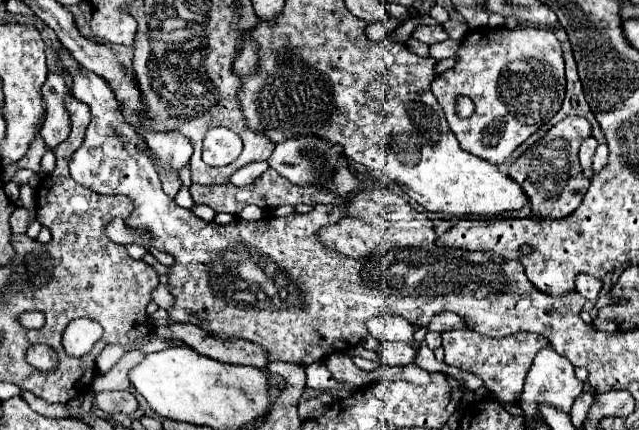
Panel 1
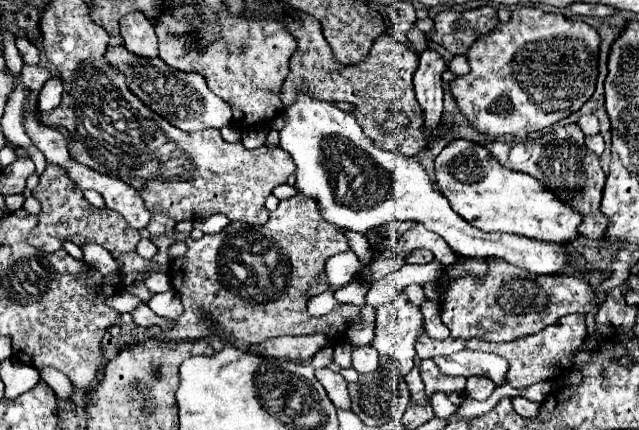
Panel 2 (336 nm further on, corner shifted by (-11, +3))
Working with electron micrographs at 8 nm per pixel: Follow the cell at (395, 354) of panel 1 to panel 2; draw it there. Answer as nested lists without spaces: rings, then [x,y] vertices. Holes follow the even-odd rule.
[[[362,346],[352,350],[352,368],[358,374],[376,372],[378,370],[378,352],[372,346]]]

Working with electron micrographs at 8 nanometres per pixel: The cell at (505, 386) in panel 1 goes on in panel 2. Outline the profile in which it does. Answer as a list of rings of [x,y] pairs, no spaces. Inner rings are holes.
[[[570,314],[570,316],[562,316],[556,324],[544,328],[542,332],[534,334],[534,336],[524,336],[520,340],[514,342],[484,342],[484,340],[468,340],[466,348],[470,350],[482,350],[482,352],[494,352],[502,358],[506,358],[510,362],[510,376],[508,376],[508,384],[514,388],[528,388],[536,382],[542,382],[546,378],[556,378],[560,376],[562,368],[566,368],[570,364],[570,356],[576,352],[576,348],[584,342],[586,338],[586,322],[584,322],[584,314]]]

